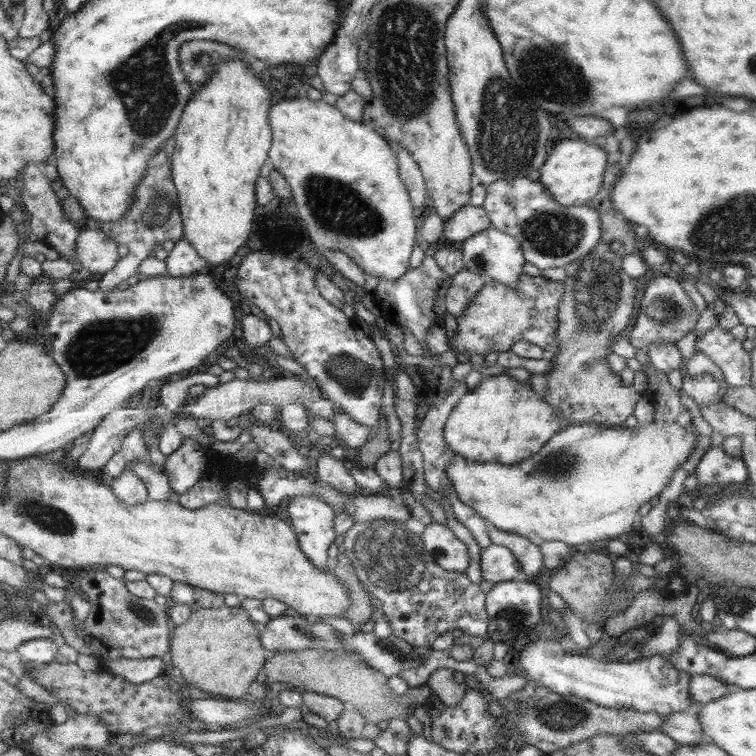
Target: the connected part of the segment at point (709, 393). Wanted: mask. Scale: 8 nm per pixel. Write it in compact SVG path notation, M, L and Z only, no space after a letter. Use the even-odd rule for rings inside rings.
M709 372L691 374L691 376L682 373L682 384L679 390L693 399L700 408L720 401L717 394L719 386Z

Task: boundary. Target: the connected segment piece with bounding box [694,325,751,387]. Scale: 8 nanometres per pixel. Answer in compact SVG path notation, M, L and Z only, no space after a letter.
M713 326L703 336L696 338L694 352L699 352L699 354L707 356L721 370L723 380L727 385L737 387L749 385L749 380L751 380L750 353L743 350L742 342L734 338L733 334L730 334L727 330L723 330L721 326Z

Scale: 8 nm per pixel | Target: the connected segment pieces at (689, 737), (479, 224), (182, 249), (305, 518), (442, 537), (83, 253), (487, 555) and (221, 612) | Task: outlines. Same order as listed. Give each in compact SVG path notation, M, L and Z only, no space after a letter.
M671 712L663 715L659 731L673 738L679 745L695 745L706 741L699 719L692 713Z
M469 203L446 221L444 240L460 245L493 226L487 211L482 206L473 206Z
M179 240L165 258L166 274L171 277L187 277L205 270L208 263L199 256L197 249L187 240Z
M303 495L295 497L293 501L288 502L281 512L290 520L294 526L295 532L299 537L299 545L307 554L307 557L319 567L319 569L327 569L327 558L329 558L329 548L336 545L338 554L343 555L344 550L341 545L344 535L337 534L335 529L336 510L325 499L317 497L317 495Z
M431 522L421 530L426 552L439 566L456 573L464 573L471 566L469 546L461 542L447 524Z
M85 228L77 238L77 259L91 274L112 272L121 260L119 243L101 229Z
M493 544L480 554L481 576L483 581L501 583L503 581L523 580L519 561L509 553L505 546Z
M241 604L204 608L193 611L185 624L175 627L175 636L171 638L170 658L172 664L181 670L181 678L186 679L191 686L213 694L223 694L231 700L246 698L250 686L257 680L259 672L263 671L269 657L269 651L263 646L261 636L261 626Z

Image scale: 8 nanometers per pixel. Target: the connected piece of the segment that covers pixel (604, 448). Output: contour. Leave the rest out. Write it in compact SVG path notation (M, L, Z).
M655 420L649 421L649 423L641 426L628 429L627 427L612 427L612 428L593 428L593 426L567 426L565 430L560 430L559 434L555 433L555 436L551 438L551 442L547 442L547 446L543 446L543 450L539 450L539 454L533 454L531 458L527 458L527 462L519 462L519 464L511 464L507 466L497 463L481 463L467 460L461 454L457 454L453 458L453 462L449 464L447 468L447 475L449 479L453 481L453 489L459 495L459 498L469 506L479 511L479 514L483 515L485 519L491 519L493 524L503 531L509 531L515 533L521 537L527 538L532 544L538 546L541 542L547 540L558 540L569 545L571 549L575 545L581 545L583 542L599 544L599 542L606 539L615 539L615 536L619 534L625 534L630 532L631 524L639 520L640 516L637 514L637 509L641 504L645 504L648 500L651 500L653 496L659 496L659 492L667 486L667 480L671 480L671 474L673 470L683 464L689 454L695 450L695 434L693 431L693 425L689 427L683 427L677 425L677 423L658 423Z

